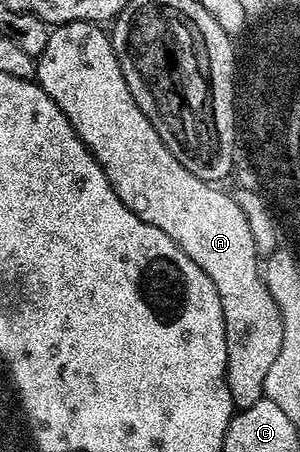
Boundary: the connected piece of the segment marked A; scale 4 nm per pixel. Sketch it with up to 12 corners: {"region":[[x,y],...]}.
{"region":[[98,24],[54,26],[37,83],[133,215],[217,287],[236,410],[281,311],[230,192],[181,167]]}

